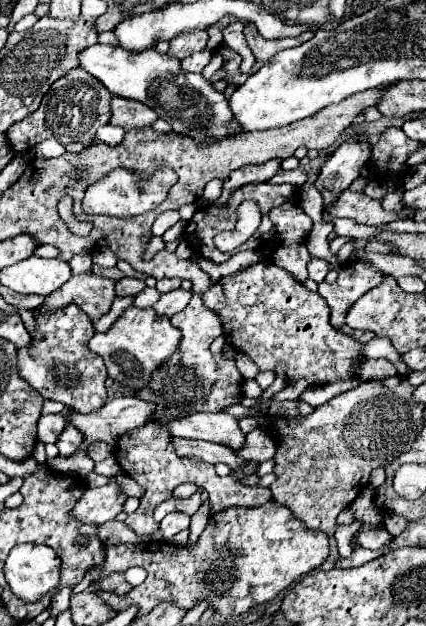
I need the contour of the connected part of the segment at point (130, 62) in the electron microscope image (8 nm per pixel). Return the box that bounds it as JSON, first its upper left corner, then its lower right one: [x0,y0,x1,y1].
[78,44,240,142]

